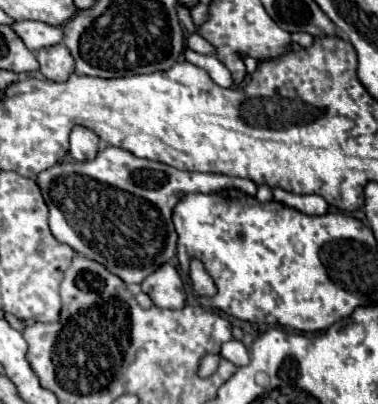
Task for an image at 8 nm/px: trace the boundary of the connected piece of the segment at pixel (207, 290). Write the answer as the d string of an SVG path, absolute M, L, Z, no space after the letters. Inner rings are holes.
M197 258L191 260L191 272L189 274L191 274L193 288L197 294L201 294L201 296L215 296L217 294L217 286L215 286L213 278L209 276L209 272L205 270L201 260L197 260Z

